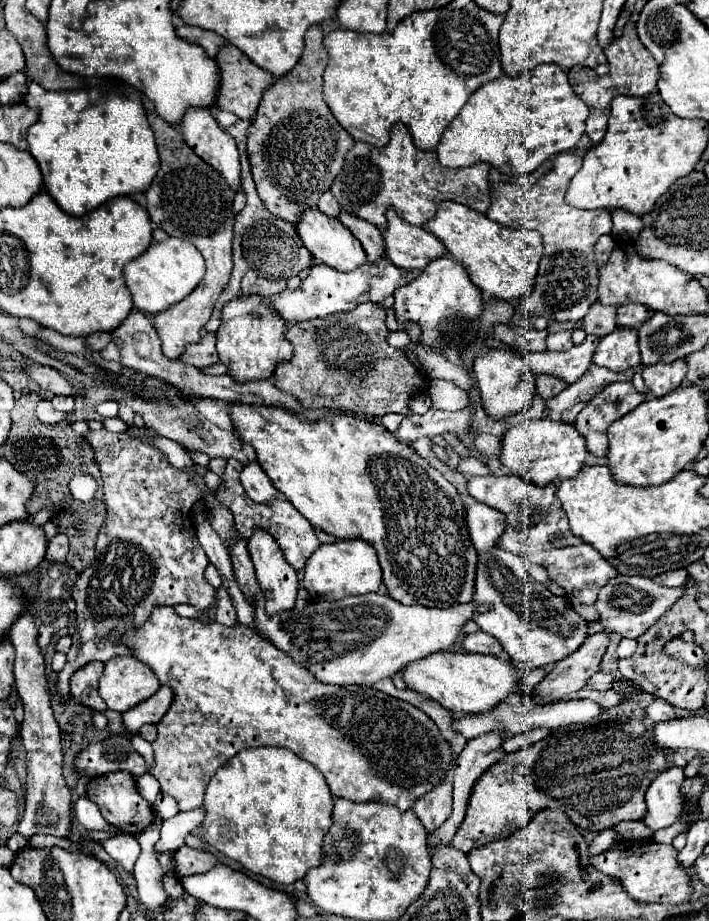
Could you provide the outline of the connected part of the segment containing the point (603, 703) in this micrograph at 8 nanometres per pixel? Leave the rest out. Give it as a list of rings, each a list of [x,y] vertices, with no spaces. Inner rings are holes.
[[[583,688],[581,692],[571,693],[565,696],[563,700],[593,700],[593,702],[599,704],[601,708],[613,708],[613,706],[619,706],[621,694],[617,694],[617,692],[613,692],[613,690],[599,691]]]

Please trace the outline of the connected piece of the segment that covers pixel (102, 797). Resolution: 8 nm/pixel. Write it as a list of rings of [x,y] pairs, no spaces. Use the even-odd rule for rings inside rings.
[[[111,772],[107,776],[89,780],[87,782],[87,798],[99,806],[103,818],[109,824],[121,828],[125,834],[137,834],[153,822],[151,806],[139,796],[139,792],[135,788],[135,778],[129,776],[129,772]]]

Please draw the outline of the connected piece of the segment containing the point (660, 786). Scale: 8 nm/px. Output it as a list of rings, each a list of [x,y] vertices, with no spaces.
[[[669,768],[661,772],[649,786],[645,794],[647,802],[647,814],[643,816],[643,824],[651,830],[657,832],[661,828],[671,826],[677,822],[683,814],[683,796],[681,796],[681,786],[683,786],[683,770],[681,768]]]

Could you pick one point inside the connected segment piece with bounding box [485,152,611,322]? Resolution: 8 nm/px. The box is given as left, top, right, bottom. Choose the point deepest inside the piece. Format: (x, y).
(566, 286)

